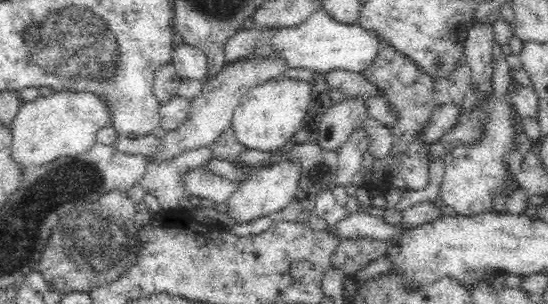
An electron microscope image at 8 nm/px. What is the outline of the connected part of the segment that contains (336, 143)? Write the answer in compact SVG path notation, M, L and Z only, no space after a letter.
M345 101L331 104L322 115L315 128L316 143L323 151L339 149L349 141L349 137L358 131L362 117L367 114L362 103Z

